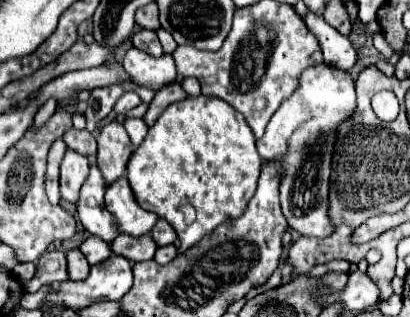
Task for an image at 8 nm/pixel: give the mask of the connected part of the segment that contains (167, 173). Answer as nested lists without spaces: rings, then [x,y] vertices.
[[[206,95],[186,97],[170,105],[148,129],[146,139],[128,161],[128,181],[138,205],[166,219],[178,233],[181,245],[177,255],[220,223],[244,213],[262,167],[254,141],[248,123],[234,107]]]

